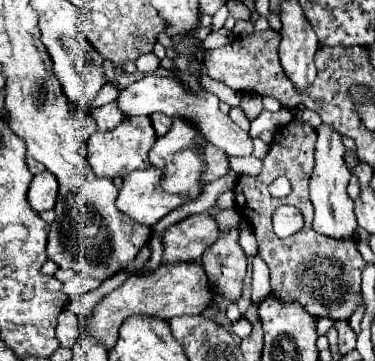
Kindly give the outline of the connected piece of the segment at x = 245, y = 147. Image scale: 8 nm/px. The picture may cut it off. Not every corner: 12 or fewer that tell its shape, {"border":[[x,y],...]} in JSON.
{"border":[[147,74],[123,92],[125,116],[185,118],[227,156],[251,154],[249,134],[205,88]]}

